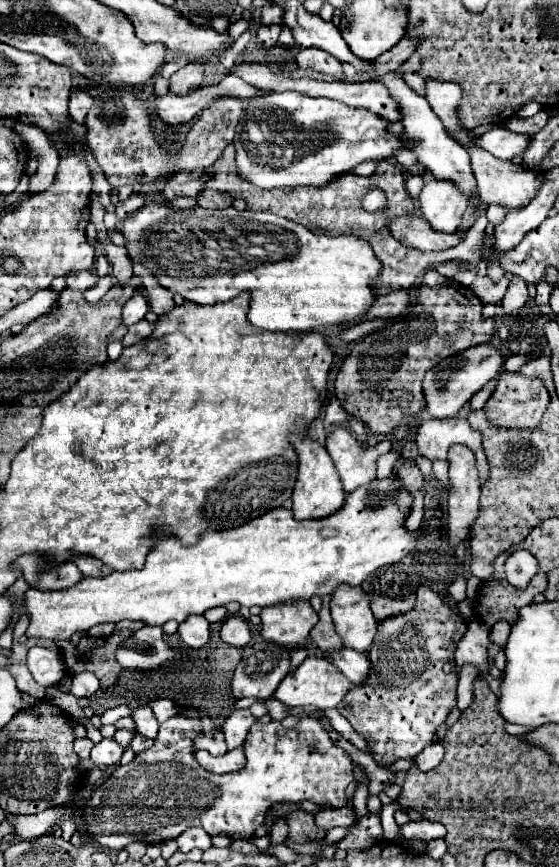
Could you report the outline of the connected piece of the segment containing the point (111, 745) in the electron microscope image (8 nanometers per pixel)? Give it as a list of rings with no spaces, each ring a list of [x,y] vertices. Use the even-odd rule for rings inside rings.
[[[104,738],[100,744],[96,744],[90,752],[90,762],[94,766],[112,766],[118,764],[122,758],[124,748],[118,746],[112,738]]]

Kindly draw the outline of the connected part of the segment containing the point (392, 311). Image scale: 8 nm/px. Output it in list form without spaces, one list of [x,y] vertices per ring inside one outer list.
[[[394,290],[382,298],[376,298],[372,304],[372,310],[368,312],[366,320],[386,316],[386,318],[396,318],[410,306],[410,292],[408,290]]]

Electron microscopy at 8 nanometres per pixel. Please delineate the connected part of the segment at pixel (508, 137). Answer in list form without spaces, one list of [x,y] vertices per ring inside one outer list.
[[[498,126],[498,128],[482,134],[478,140],[480,140],[482,148],[486,148],[496,158],[512,160],[516,156],[522,156],[530,148],[532,136],[530,134],[516,134],[512,130]]]

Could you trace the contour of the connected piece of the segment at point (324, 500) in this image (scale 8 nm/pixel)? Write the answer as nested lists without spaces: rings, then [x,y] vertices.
[[[290,436],[290,442],[294,444],[296,452],[298,452],[298,480],[292,492],[292,512],[296,520],[320,520],[326,518],[334,512],[338,512],[344,502],[346,502],[346,492],[342,490],[342,482],[338,476],[338,470],[332,462],[332,458],[328,456],[326,448],[320,446],[318,442],[310,440],[308,436]]]

